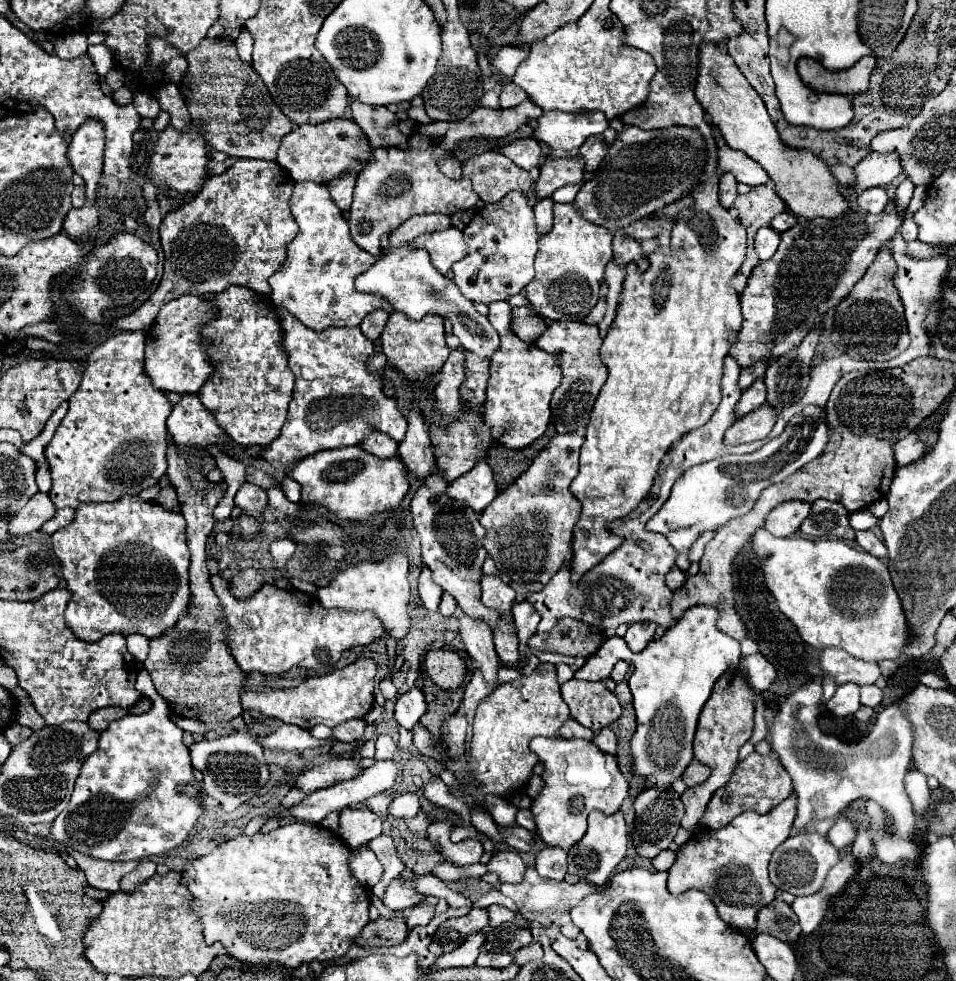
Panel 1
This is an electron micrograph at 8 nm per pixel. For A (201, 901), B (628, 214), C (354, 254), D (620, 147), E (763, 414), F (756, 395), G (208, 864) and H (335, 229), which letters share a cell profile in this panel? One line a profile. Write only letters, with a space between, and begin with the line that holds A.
A G
B D
C H
E
F

